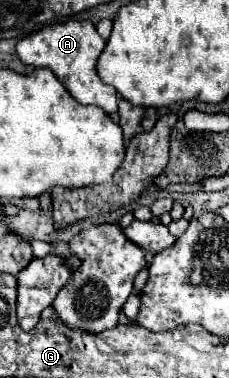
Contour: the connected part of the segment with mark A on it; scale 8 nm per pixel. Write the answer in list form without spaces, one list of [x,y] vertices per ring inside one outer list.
[[[70,19],[64,23],[46,25],[40,31],[24,37],[16,45],[16,51],[24,65],[52,69],[78,103],[98,105],[108,115],[112,115],[118,111],[118,93],[116,93],[116,89],[112,89],[112,85],[106,85],[104,81],[100,81],[98,71],[96,71],[96,61],[98,61],[100,53],[104,51],[104,47],[106,47],[106,41],[98,35],[92,21]]]

